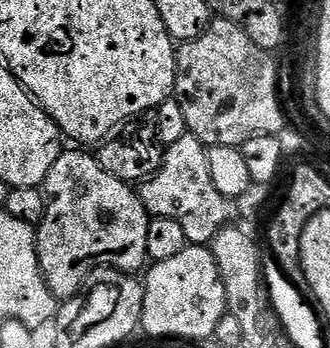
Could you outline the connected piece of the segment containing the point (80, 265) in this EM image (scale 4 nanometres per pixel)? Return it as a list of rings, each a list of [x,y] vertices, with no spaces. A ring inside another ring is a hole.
[[[63,150],[47,175],[44,184],[46,208],[41,223],[36,227],[39,268],[48,289],[58,301],[73,299],[85,287],[88,275],[101,267],[136,275],[147,266],[149,260],[146,243],[126,235],[129,227],[144,233],[151,223],[151,216],[147,215],[146,207],[142,204],[141,194],[131,184],[112,177],[112,173],[105,171],[93,154],[85,155],[82,152],[85,150],[74,150],[78,151]]]

